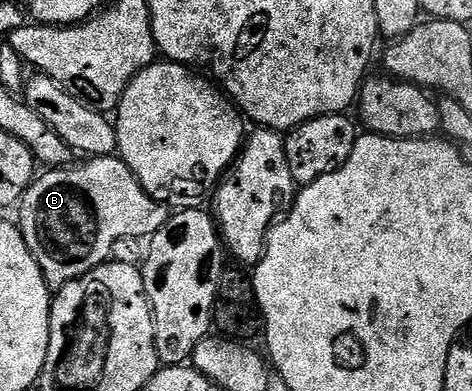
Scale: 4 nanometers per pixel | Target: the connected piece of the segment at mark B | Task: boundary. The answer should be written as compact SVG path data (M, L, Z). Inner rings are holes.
M119 155L93 156L85 159L84 164L73 162L45 171L37 175L28 191L24 193L19 205L20 220L18 227L24 234L24 241L29 244L44 275L44 281L49 289L65 288L71 280L82 278L90 270L109 263L113 259L112 251L119 240L140 240L151 238L155 232L166 226L170 215L169 205L154 198L149 189L130 170L127 159ZM88 204L92 207L92 216L96 219L96 229L88 240Z

